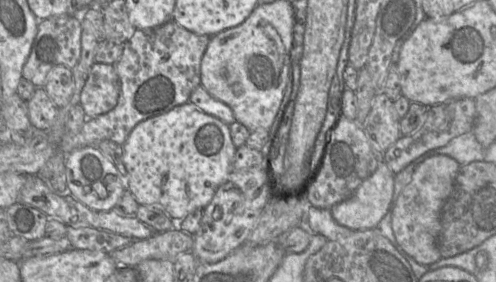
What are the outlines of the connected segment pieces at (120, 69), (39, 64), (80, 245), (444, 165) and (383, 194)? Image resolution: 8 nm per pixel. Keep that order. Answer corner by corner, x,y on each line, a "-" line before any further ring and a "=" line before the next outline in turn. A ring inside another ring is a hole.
174,20
151,29
137,29
131,39
124,43
123,53
116,62
116,72
121,83
117,105
105,114
87,119
78,132
66,132
60,141
59,148
68,154
86,146
97,146
103,140
123,145
138,123
189,102
193,90
201,85
201,60
209,40
210,36
197,35
=
79,15
58,16
40,20
31,52
22,69
22,78
31,82
35,87
43,88
46,76
54,66
62,65
72,70
81,56
81,33
=
67,226
66,237
75,249
95,250
107,254
111,254
134,241
126,236
93,227
=
445,155
431,156
416,166
410,182
399,194
392,212
391,227
398,244
417,263
429,266
441,259
436,245
440,214
448,199
460,165
=
384,162
380,163
376,171
364,180
348,199
331,208
335,222
353,231
377,228
392,204
394,176

